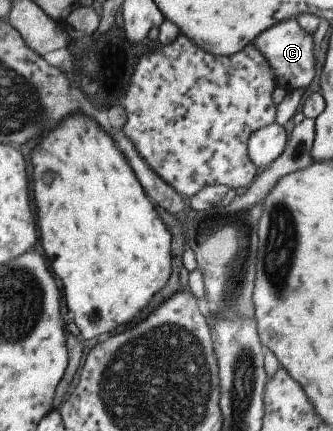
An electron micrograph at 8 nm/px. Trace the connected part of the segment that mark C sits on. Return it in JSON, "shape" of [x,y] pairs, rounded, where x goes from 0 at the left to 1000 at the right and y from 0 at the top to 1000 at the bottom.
{"shape":[[[883,42],[829,51],[802,70],[781,74],[760,95],[763,111],[793,130],[799,148],[817,162],[826,200],[862,213],[883,206],[919,206],[946,172],[943,104],[937,79],[919,79]]]}

